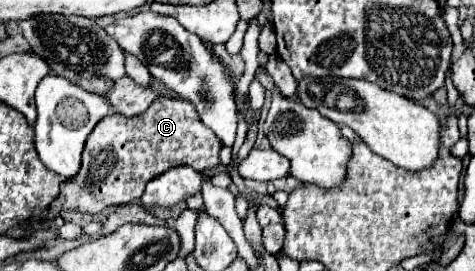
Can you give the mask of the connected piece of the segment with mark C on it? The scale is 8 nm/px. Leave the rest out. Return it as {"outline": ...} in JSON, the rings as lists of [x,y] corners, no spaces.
{"outline":[[[159,98],[151,104],[151,108],[147,108],[147,112],[131,118],[123,114],[105,116],[87,138],[87,146],[83,150],[83,170],[73,182],[75,198],[61,198],[59,194],[49,212],[37,220],[35,226],[47,228],[47,216],[59,214],[59,202],[65,210],[97,214],[109,206],[139,200],[149,180],[175,166],[191,166],[197,172],[219,166],[221,148],[223,142],[207,130],[195,106],[181,98]]]}

